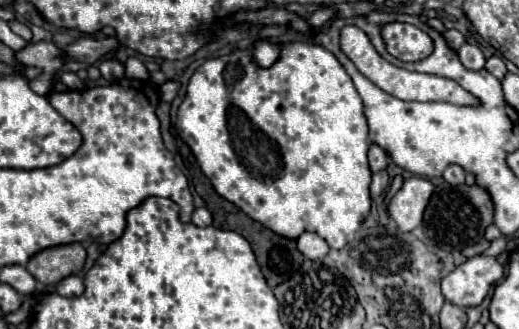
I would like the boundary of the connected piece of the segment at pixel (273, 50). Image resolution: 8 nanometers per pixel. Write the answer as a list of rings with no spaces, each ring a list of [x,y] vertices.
[[[255,40],[253,42],[253,48],[251,48],[251,54],[253,54],[253,60],[257,66],[273,66],[275,64],[275,58],[279,58],[279,50],[281,50],[281,44],[279,42],[269,42],[269,40]]]

